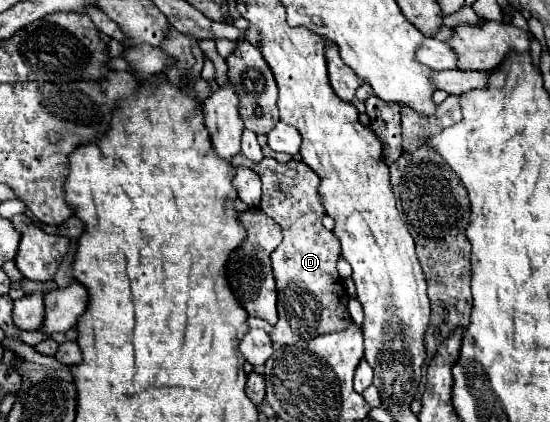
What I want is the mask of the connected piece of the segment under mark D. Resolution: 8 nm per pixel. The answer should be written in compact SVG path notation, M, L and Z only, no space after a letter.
M243 154L233 156L231 164L253 168L263 182L263 196L259 208L273 218L283 230L283 242L271 254L271 268L277 282L277 310L279 322L271 334L273 342L297 344L307 340L307 336L319 336L329 332L339 332L353 320L347 312L349 296L343 288L341 276L337 274L339 242L331 230L325 230L321 218L325 208L321 204L317 186L319 176L303 162L279 164L273 158L263 158L259 164L251 162Z

